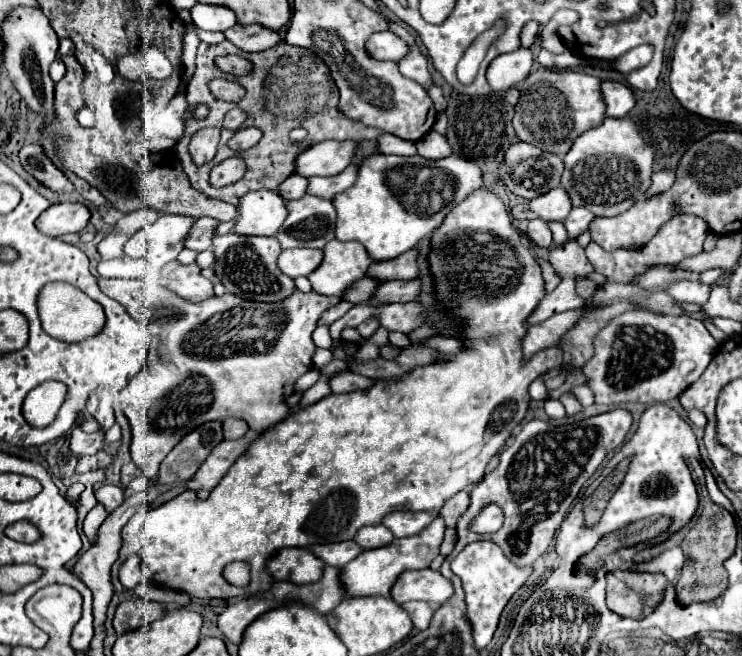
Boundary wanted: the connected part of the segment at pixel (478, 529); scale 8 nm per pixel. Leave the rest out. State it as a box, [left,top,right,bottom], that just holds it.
[470,503,504,535]

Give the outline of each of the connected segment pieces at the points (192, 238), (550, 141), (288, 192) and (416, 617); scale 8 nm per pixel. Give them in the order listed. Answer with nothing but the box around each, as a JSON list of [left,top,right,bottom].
[[188,217,218,251],[512,69,606,157],[276,175,308,199],[402,601,434,631]]

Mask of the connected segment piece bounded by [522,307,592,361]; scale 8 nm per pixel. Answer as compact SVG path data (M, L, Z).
M586 307L586 309L574 309L574 311L564 311L564 313L558 313L542 323L536 323L536 325L528 325L528 333L524 337L524 359L528 361L530 355L534 355L536 351L540 349L546 349L546 347L556 347L562 339L562 335L574 325L574 321L578 321L586 311L590 311L592 307Z

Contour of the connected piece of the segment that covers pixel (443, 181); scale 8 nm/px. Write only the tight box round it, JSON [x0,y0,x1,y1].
[332,155,482,261]

